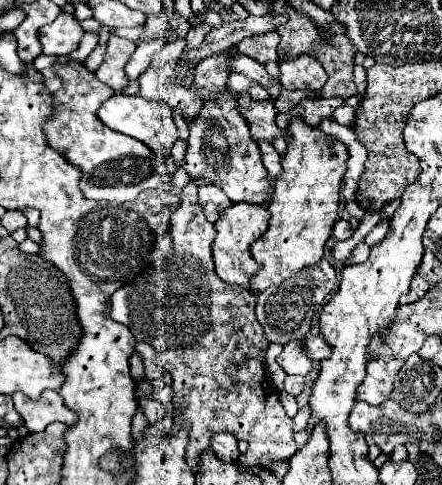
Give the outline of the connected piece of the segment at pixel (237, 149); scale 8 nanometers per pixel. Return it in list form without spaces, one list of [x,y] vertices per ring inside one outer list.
[[[230,89],[218,95],[218,101],[208,101],[202,107],[198,119],[190,123],[190,139],[182,167],[194,179],[214,181],[232,203],[268,205],[270,201],[270,177],[266,175],[266,169],[262,165],[256,141],[250,139],[248,123],[238,113],[236,93]]]

